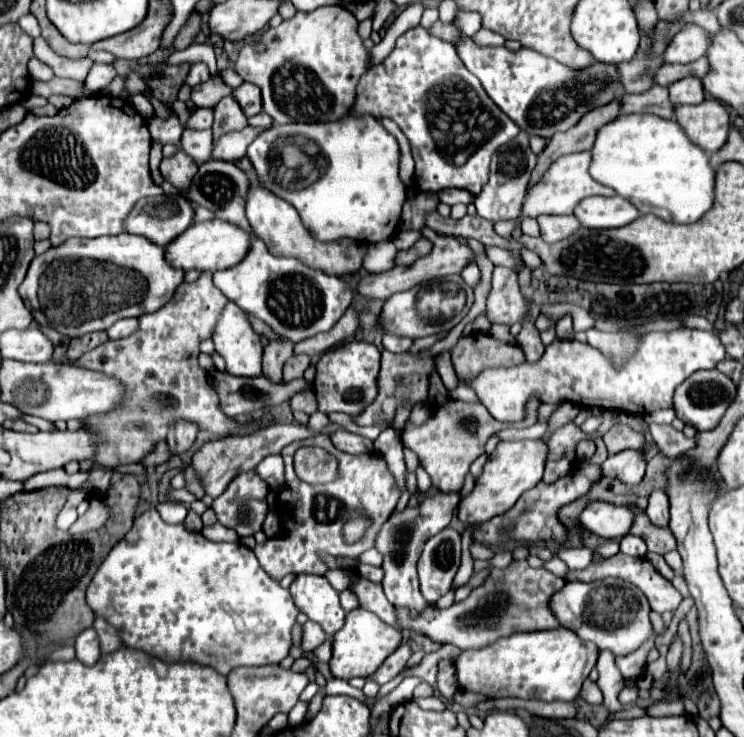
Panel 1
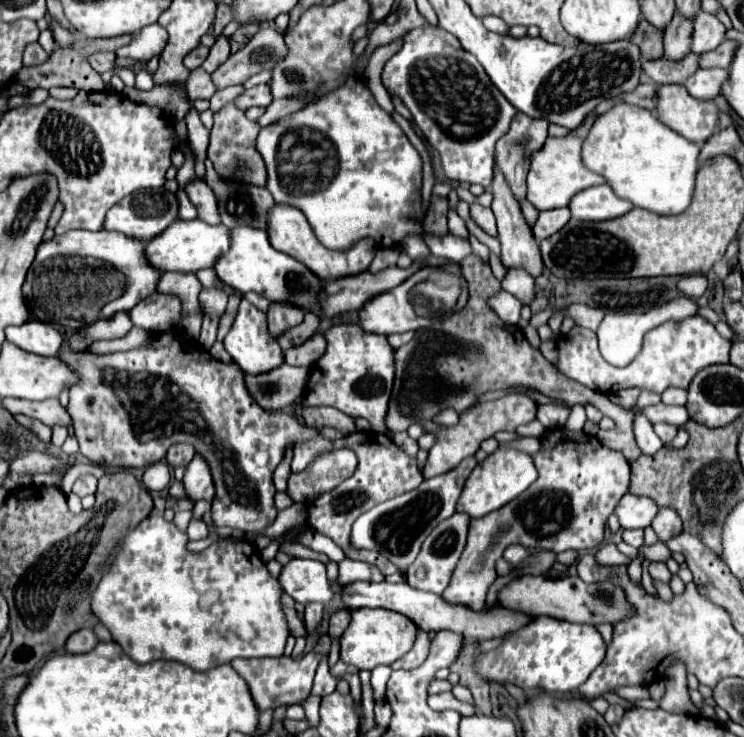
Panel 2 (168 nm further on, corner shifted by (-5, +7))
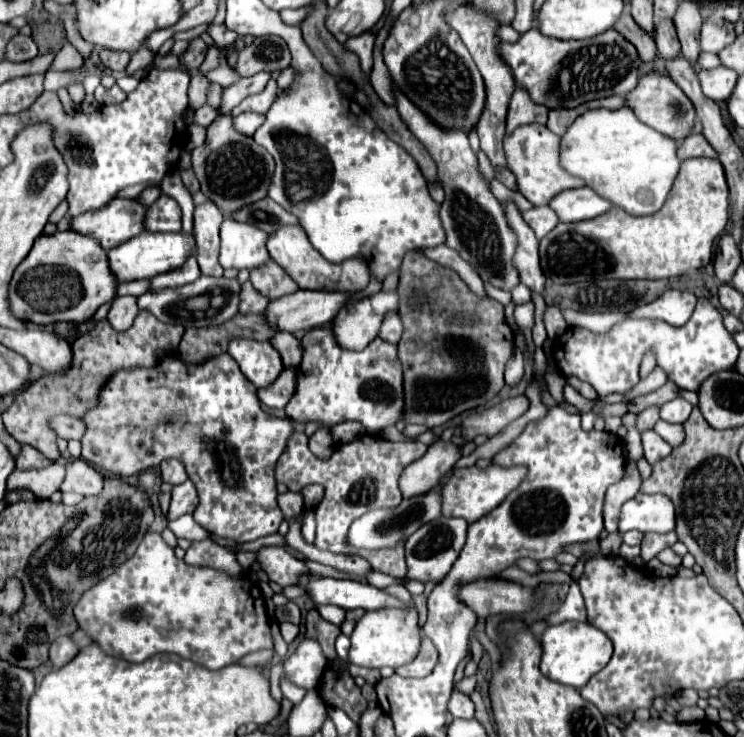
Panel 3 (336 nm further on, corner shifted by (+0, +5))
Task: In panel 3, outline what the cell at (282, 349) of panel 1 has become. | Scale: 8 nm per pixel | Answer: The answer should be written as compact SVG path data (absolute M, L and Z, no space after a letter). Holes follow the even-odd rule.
M267 260L261 268L253 268L251 282L261 294L269 296L271 300L299 290L297 284L273 260Z

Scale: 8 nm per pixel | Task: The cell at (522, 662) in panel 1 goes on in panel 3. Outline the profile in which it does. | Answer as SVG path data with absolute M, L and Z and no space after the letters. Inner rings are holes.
M563 622L559 626L549 626L543 636L543 658L541 658L541 672L565 686L583 688L591 676L595 676L613 654L613 642L589 622Z

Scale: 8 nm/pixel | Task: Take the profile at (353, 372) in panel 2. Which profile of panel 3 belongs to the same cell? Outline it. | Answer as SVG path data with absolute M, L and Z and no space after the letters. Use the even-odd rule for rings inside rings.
M321 326L321 328L313 328L313 330L305 332L305 336L301 338L301 348L303 348L303 360L297 368L297 372L299 372L297 390L291 398L291 402L285 406L285 414L289 420L299 422L299 424L317 422L325 428L331 428L331 426L347 422L347 420L355 420L355 422L361 422L365 426L365 430L371 434L379 434L383 428L393 426L401 420L401 416L403 416L403 370L401 370L401 362L397 358L395 344L375 338L361 352L353 352L353 350L341 348L335 342L329 326Z

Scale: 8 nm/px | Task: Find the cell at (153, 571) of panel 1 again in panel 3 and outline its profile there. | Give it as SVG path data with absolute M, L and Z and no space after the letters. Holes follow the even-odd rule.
M147 534L129 562L121 564L111 576L97 582L81 596L73 614L79 628L85 630L105 654L129 662L143 662L157 652L173 652L209 670L221 670L229 664L237 664L249 652L273 648L261 592L245 578L233 580L225 572L185 564L173 554L173 548L163 542L161 534Z

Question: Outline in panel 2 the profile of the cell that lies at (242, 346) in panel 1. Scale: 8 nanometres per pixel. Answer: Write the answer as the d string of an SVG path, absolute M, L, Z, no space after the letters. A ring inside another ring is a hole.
M242 298L238 316L230 328L230 332L224 338L224 348L232 356L232 360L242 368L242 372L250 374L262 374L268 370L274 370L284 362L284 354L272 336L268 336L268 324L266 324L266 314L260 312L256 306L252 306L246 298Z

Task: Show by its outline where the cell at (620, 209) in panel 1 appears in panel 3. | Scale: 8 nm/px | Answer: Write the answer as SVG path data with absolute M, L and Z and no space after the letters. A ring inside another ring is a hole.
M583 186L583 188L563 190L549 202L549 206L555 210L561 222L579 222L605 214L605 210L609 210L613 204L605 202L591 188Z

